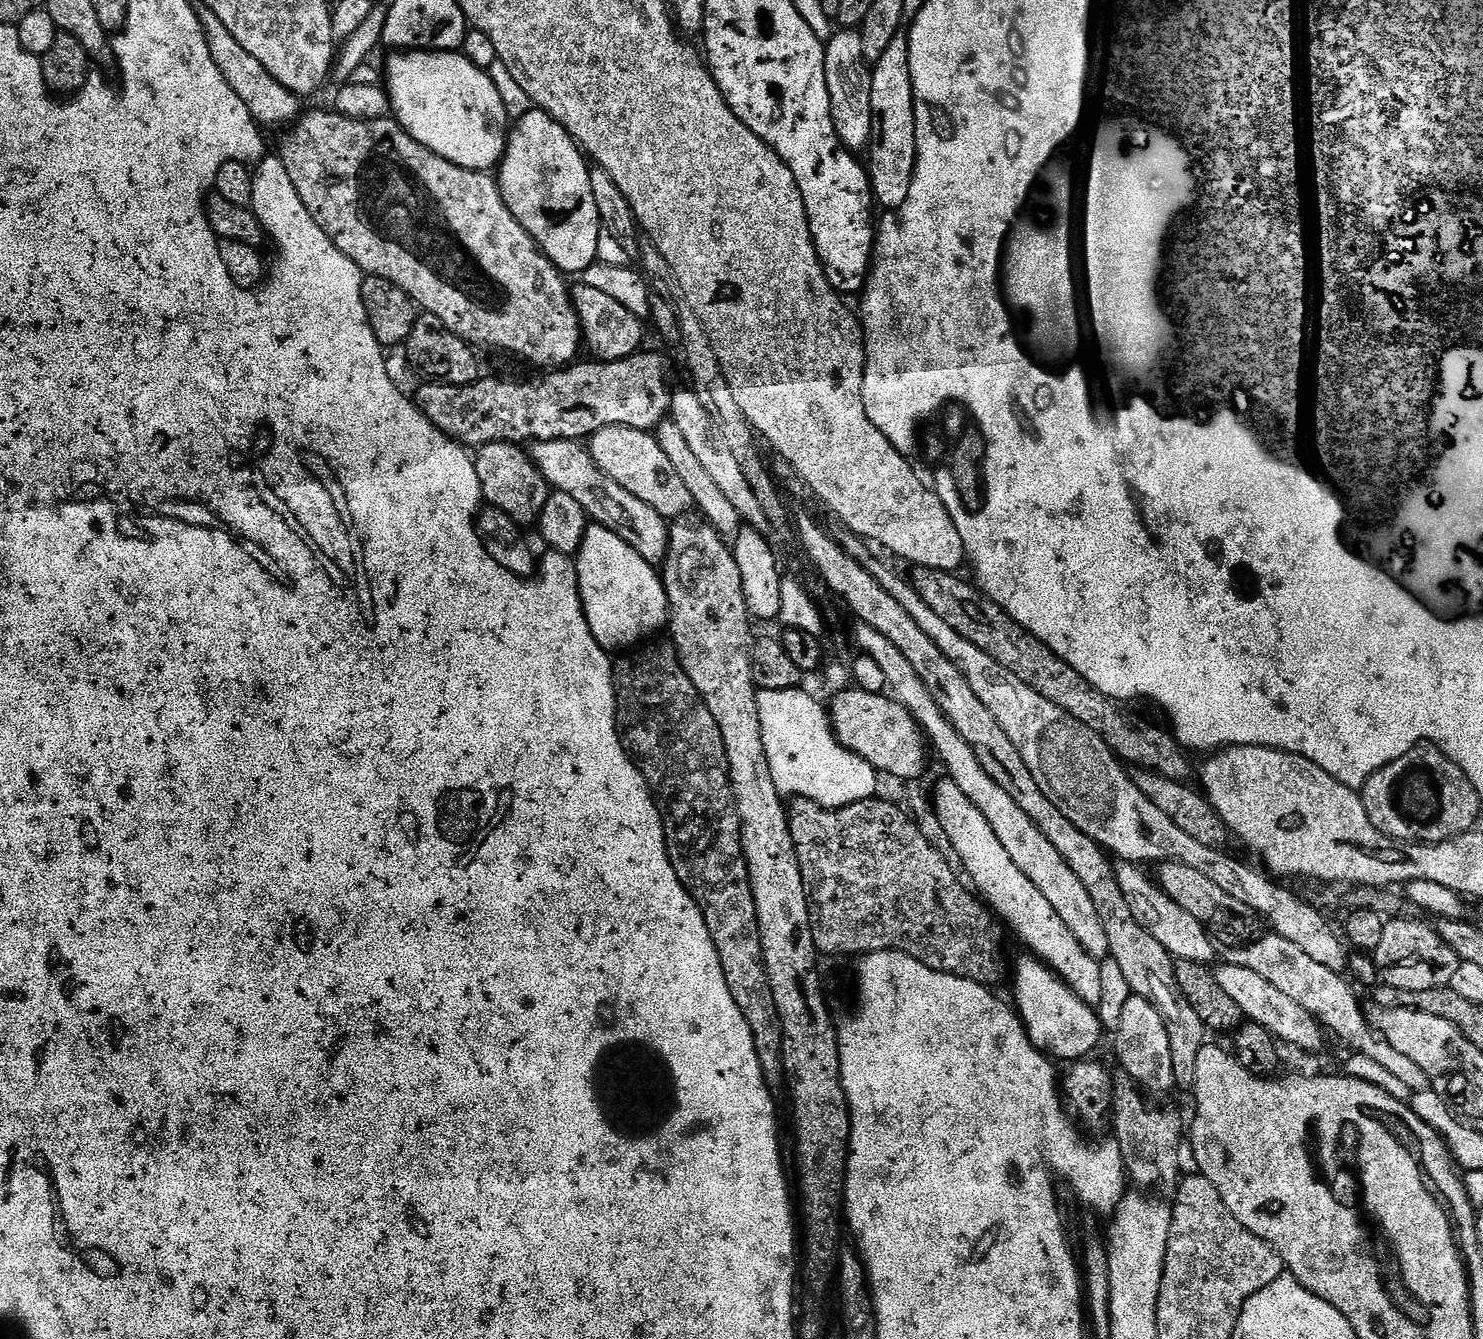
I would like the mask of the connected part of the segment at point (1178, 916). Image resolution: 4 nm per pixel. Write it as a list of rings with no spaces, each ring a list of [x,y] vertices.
[[[1127,862],[1116,864],[1116,881],[1118,886],[1122,886],[1122,894],[1130,905],[1130,914],[1134,914],[1134,918],[1138,918],[1140,925],[1150,934],[1154,934],[1154,938],[1158,938],[1158,942],[1162,942],[1165,950],[1176,960],[1211,965],[1216,952],[1212,949],[1213,941],[1210,939],[1209,932],[1202,926],[1202,922],[1198,922],[1198,918],[1192,917],[1188,911],[1182,910],[1182,906],[1178,906],[1178,902],[1171,900],[1160,889],[1155,879],[1144,872],[1147,871],[1139,864]]]

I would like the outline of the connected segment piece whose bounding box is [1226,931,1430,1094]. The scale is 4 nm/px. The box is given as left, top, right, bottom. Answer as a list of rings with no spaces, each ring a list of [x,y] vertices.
[[[1269,931],[1267,935],[1253,944],[1246,945],[1245,948],[1230,949],[1226,956],[1227,963],[1246,966],[1246,970],[1262,974],[1266,982],[1271,982],[1277,990],[1282,990],[1282,994],[1287,994],[1293,1002],[1298,1002],[1298,1006],[1302,1006],[1302,1010],[1306,1010],[1315,1020],[1320,1021],[1331,1035],[1333,1032],[1342,1043],[1349,1044],[1353,1053],[1372,1058],[1383,1069],[1390,1070],[1390,1074],[1403,1081],[1412,1094],[1430,1088],[1426,1070],[1420,1069],[1410,1058],[1406,1058],[1406,1054],[1394,1050],[1394,1046],[1386,1042],[1386,1038],[1370,1023],[1365,1005],[1360,1005],[1355,992],[1357,989],[1347,979],[1344,981],[1345,977],[1341,973],[1326,970],[1326,966],[1314,962],[1314,958],[1310,958],[1299,946],[1294,946],[1294,942],[1289,942],[1276,932]]]

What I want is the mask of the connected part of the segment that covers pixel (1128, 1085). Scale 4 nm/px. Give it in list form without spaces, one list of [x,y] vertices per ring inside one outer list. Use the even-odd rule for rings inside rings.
[[[1120,1074],[1114,1080],[1114,1095],[1112,1108],[1114,1111],[1114,1138],[1121,1144],[1122,1157],[1128,1168],[1128,1175],[1133,1185],[1140,1190],[1152,1190],[1148,1188],[1164,1188],[1167,1184],[1175,1185],[1181,1179],[1180,1172],[1180,1147],[1186,1144],[1186,1124],[1180,1121],[1176,1112],[1167,1112],[1164,1108],[1155,1108],[1144,1101],[1145,1093],[1141,1091],[1135,1080],[1127,1074]]]

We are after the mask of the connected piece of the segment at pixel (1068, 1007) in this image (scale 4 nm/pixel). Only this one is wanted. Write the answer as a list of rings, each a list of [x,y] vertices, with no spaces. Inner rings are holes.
[[[1027,954],[1016,964],[1015,1011],[1024,1025],[1024,1033],[1037,1051],[1056,1062],[1082,1060],[1093,1055],[1100,1044],[1104,1028],[1093,1005],[1084,1001],[1063,975],[1057,974],[1035,955]]]

